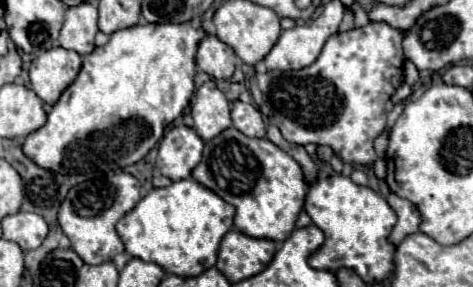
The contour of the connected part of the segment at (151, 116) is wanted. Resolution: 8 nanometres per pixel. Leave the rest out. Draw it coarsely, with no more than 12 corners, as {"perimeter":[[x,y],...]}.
{"perimeter":[[136,24],[82,56],[22,152],[140,162],[194,92],[204,30]]}

